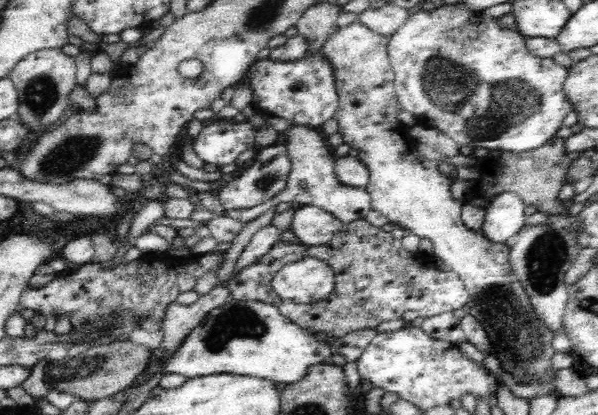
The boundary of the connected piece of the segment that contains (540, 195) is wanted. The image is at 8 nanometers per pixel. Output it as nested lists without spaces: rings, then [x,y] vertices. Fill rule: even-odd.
[[[552,138],[544,145],[526,152],[502,151],[497,161],[488,160],[479,169],[480,176],[472,184],[474,194],[484,199],[492,199],[504,192],[514,193],[528,205],[536,205],[539,212],[547,215],[566,212],[563,202],[559,200],[559,192],[564,184],[566,173],[572,160],[566,158],[565,140]]]

